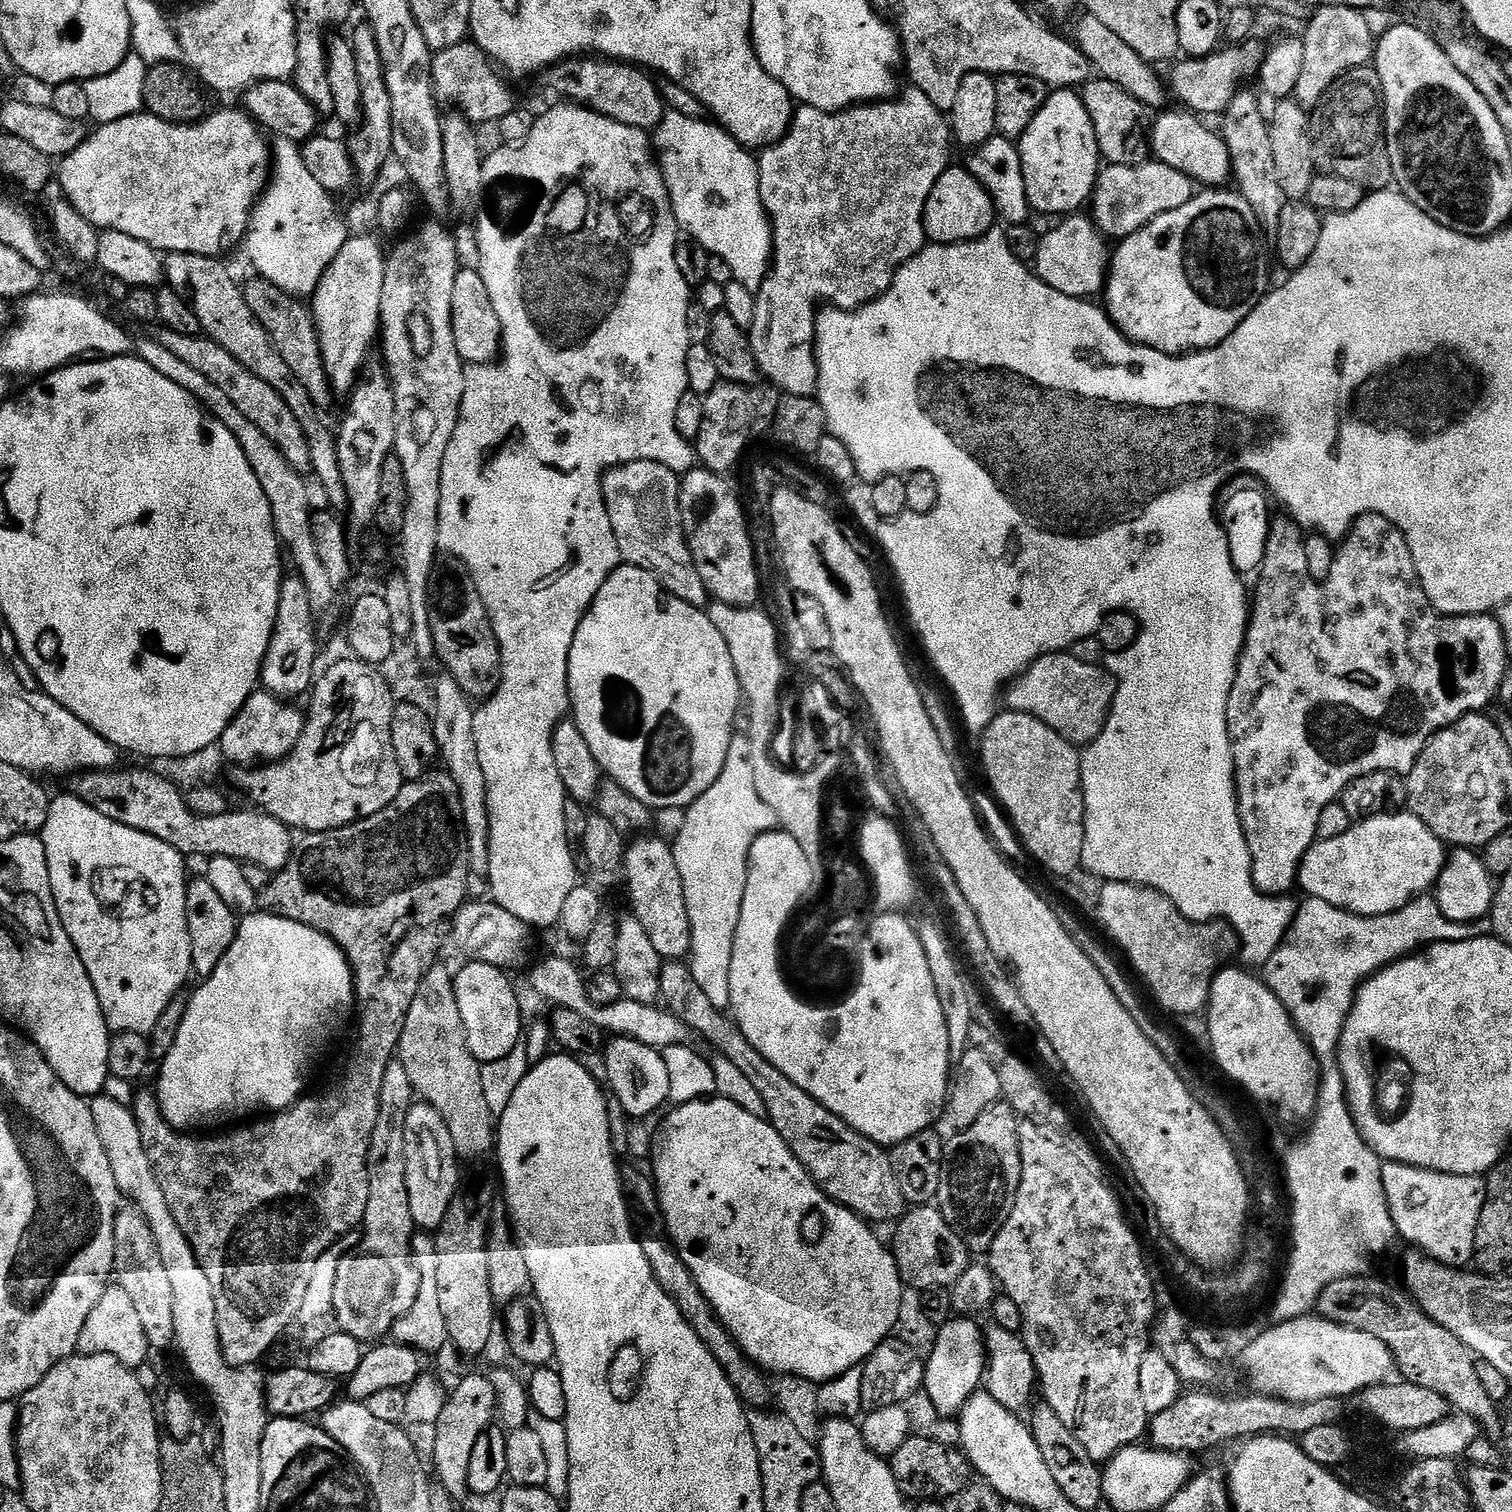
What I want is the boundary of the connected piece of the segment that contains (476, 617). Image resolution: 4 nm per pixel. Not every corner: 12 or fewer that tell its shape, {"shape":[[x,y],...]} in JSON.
{"shape":[[437,563],[432,638],[476,702],[500,688],[500,643],[468,567]]}

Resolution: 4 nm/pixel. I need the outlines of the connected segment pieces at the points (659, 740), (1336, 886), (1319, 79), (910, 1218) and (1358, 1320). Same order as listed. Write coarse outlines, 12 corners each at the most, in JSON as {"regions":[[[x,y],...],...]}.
{"regions":[[[625,563],[584,613],[571,715],[607,779],[684,810],[742,689],[707,611]],[[1407,810],[1304,855],[1299,887],[1359,916],[1431,893],[1446,845]],[[1321,8],[1294,96],[1311,110],[1373,59],[1358,8]],[[913,1207],[892,1255],[911,1287],[948,1290],[969,1245],[939,1207]],[[1372,1274],[1322,1289],[1325,1320],[1378,1338],[1407,1382],[1489,1439],[1499,1407],[1477,1356]]]}

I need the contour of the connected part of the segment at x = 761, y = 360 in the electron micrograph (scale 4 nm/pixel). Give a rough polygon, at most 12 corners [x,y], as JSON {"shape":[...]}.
{"shape":[[915,86],[797,107],[759,153],[774,263],[750,339],[815,397],[816,303],[855,310],[926,247],[953,163]]}

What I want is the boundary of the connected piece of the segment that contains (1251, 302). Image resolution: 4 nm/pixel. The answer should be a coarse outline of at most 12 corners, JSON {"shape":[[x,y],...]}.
{"shape":[[1204,190],[1119,241],[1106,311],[1166,356],[1268,295],[1261,220]]}

